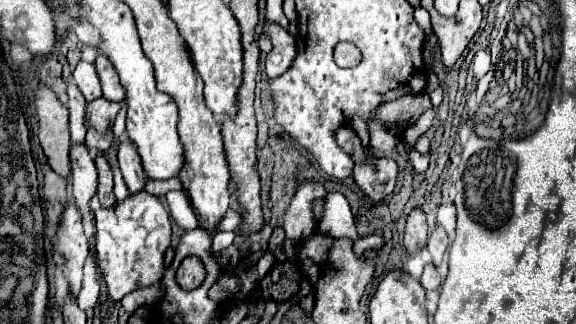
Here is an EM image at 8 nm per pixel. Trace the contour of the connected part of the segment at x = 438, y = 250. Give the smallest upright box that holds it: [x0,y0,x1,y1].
[427,226,449,266]

